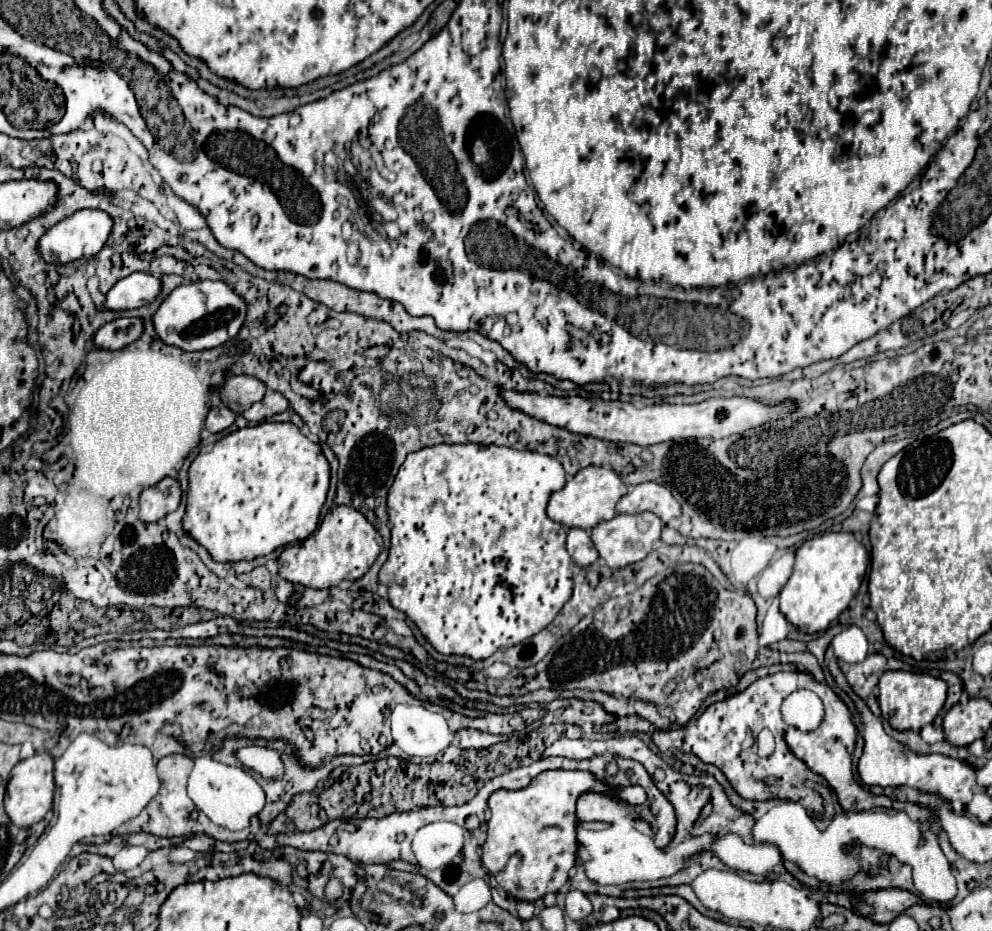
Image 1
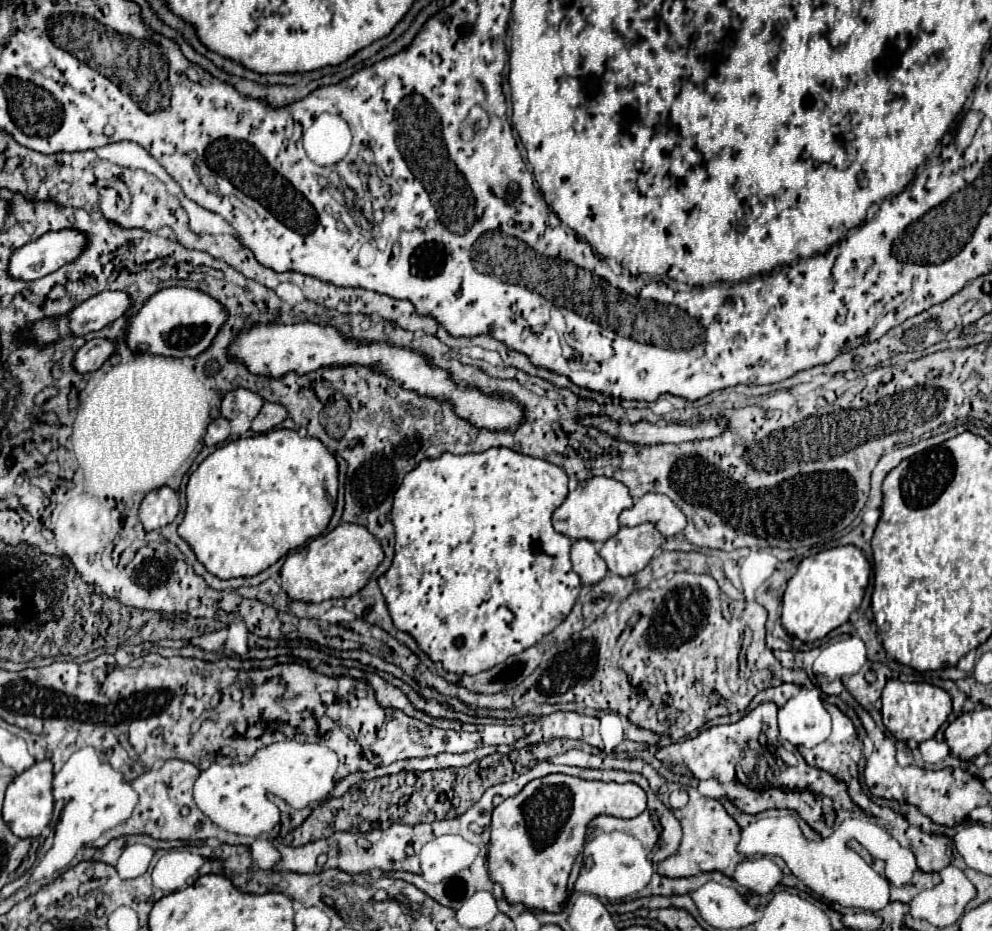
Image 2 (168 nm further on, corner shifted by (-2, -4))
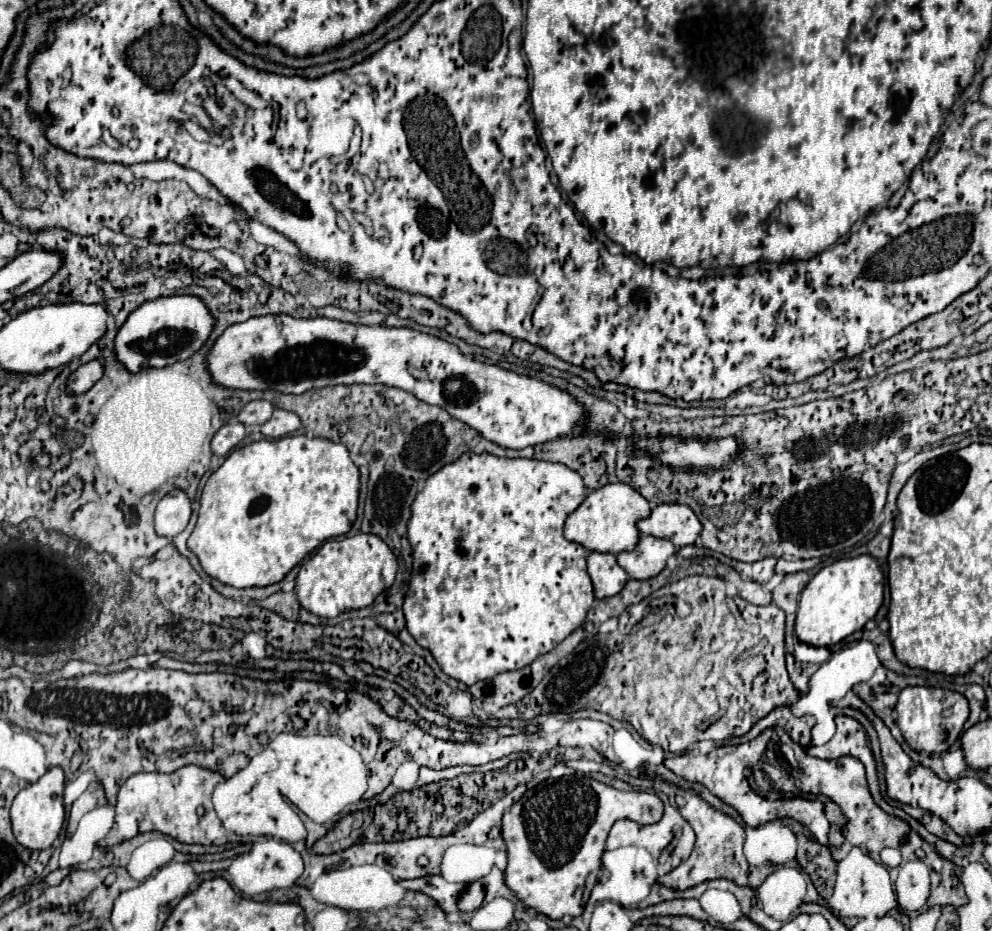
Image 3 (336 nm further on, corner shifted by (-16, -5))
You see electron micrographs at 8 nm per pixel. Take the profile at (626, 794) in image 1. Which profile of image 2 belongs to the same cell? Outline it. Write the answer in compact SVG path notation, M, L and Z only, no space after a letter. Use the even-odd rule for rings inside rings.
M550 774L528 782L516 796L502 800L492 812L490 824L490 846L488 848L488 868L492 854L492 874L490 878L502 886L508 904L524 904L534 910L562 912L568 898L568 876L572 866L582 860L582 850L586 842L586 828L596 816L616 816L616 818L636 818L646 810L646 792L636 784L616 784L616 782L592 782L566 774Z

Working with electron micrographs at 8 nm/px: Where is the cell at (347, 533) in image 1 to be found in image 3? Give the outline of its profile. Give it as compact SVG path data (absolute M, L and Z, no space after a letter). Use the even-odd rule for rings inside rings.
M374 533L330 539L312 553L296 577L296 597L304 609L318 617L336 617L350 609L368 607L396 577L398 561L390 547Z

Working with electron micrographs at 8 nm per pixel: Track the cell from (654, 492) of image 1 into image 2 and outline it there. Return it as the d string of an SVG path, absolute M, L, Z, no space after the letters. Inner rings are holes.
M644 494L634 502L632 508L620 514L620 526L638 526L650 522L656 530L670 538L686 528L686 516L682 510L664 494Z

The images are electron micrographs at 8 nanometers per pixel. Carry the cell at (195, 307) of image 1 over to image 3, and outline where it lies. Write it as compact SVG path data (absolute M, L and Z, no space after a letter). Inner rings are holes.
M170 295L142 303L130 313L124 327L116 335L116 357L130 373L138 373L146 365L166 367L188 359L202 349L214 329L214 317L206 303L196 295Z

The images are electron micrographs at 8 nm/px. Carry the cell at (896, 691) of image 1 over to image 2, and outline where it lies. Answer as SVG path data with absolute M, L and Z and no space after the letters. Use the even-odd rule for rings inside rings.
M890 680L884 688L880 698L881 715L884 718L884 726L886 730L902 742L926 742L930 738L934 738L934 734L938 732L938 728L946 722L946 718L952 712L952 698L948 696L946 690L926 684L926 682L912 682L912 684L904 684L898 680Z

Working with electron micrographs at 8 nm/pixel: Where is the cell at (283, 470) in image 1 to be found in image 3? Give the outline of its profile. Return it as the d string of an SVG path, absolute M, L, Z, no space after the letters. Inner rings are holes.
M290 435L244 445L232 451L220 469L208 477L200 497L198 523L188 539L188 547L198 555L202 569L224 585L240 589L278 583L294 565L320 547L320 543L350 531L358 509L358 489L358 467L342 443Z

